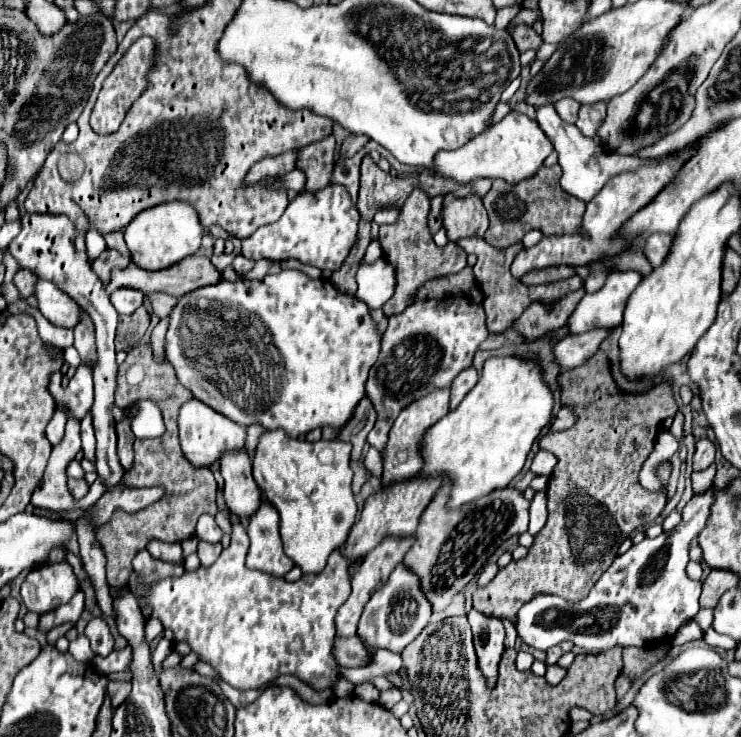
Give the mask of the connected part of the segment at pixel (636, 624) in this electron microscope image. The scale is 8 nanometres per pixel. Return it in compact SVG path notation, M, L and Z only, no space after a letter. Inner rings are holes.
M714 487L694 495L684 507L682 521L676 529L656 539L644 539L616 557L582 601L570 603L556 595L538 595L528 601L518 611L518 637L540 651L548 651L562 641L572 641L588 653L600 653L616 645L648 647L650 643L674 637L674 633L698 613L700 581L692 581L686 575L690 561L688 547L704 529L712 503Z

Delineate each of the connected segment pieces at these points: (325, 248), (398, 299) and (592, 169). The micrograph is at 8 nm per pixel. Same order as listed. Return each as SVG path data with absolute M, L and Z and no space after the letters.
M328 185L316 193L302 191L288 203L284 215L276 223L260 227L242 241L242 255L252 261L298 259L318 269L338 271L356 243L358 221L360 213L356 211L344 187Z
M414 189L408 199L404 201L398 221L394 225L386 225L380 227L380 245L384 251L384 257L396 265L396 291L392 295L392 299L382 307L382 311L386 313L386 317L398 315L402 313L412 299L416 297L416 291L430 279L438 279L438 277L446 277L452 273L458 273L466 267L466 253L454 245L448 243L448 247L440 249L434 245L432 235L426 227L426 217L430 213L430 199L422 189Z
M542 105L542 107L536 107L536 121L538 125L546 131L548 139L552 141L554 149L558 151L558 163L562 167L562 177L560 177L560 187L580 199L580 201L590 201L600 189L602 185L606 183L608 177L612 175L618 175L622 171L632 171L644 163L654 163L654 159L650 161L640 161L636 157L630 157L630 155L610 155L606 153L600 145L596 145L592 139L584 139L584 135L580 135L580 131L576 131L576 125L570 125L570 123L564 123L554 105Z

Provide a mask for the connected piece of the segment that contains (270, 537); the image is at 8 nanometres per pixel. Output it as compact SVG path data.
M262 503L260 511L250 519L248 525L250 549L246 555L246 567L274 577L284 577L292 567L292 559L282 551L280 539L280 515L270 503Z

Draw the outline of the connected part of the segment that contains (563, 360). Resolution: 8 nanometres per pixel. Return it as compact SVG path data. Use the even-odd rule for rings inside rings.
M592 329L580 335L568 333L564 339L556 341L554 355L562 369L574 369L586 363L602 345L604 339L608 339L610 333L606 329Z

